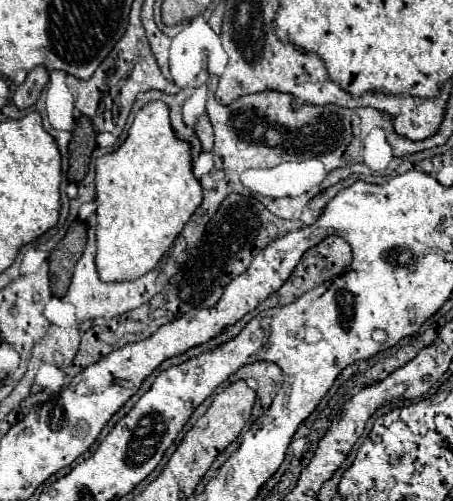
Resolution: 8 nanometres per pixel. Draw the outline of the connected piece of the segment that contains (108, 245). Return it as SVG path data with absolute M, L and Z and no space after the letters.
M164 102L144 104L126 140L110 154L104 154L96 162L96 202L98 202L98 226L96 226L96 268L102 280L136 280L150 272L162 254L172 246L172 242L182 232L184 224L190 220L194 210L202 202L202 186L192 174L192 144L180 140L170 124L170 108Z

